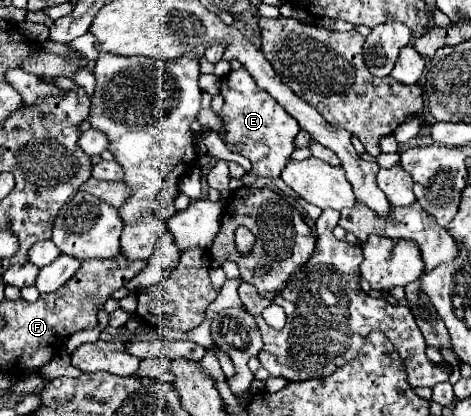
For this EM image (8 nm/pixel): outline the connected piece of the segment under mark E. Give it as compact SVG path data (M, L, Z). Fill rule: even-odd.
M246 68L232 70L220 82L220 94L224 96L224 106L220 118L224 120L226 140L234 146L236 152L246 156L252 162L252 170L242 176L242 184L252 186L256 178L280 178L284 164L288 164L294 150L294 138L300 132L296 120L264 90L256 86Z

